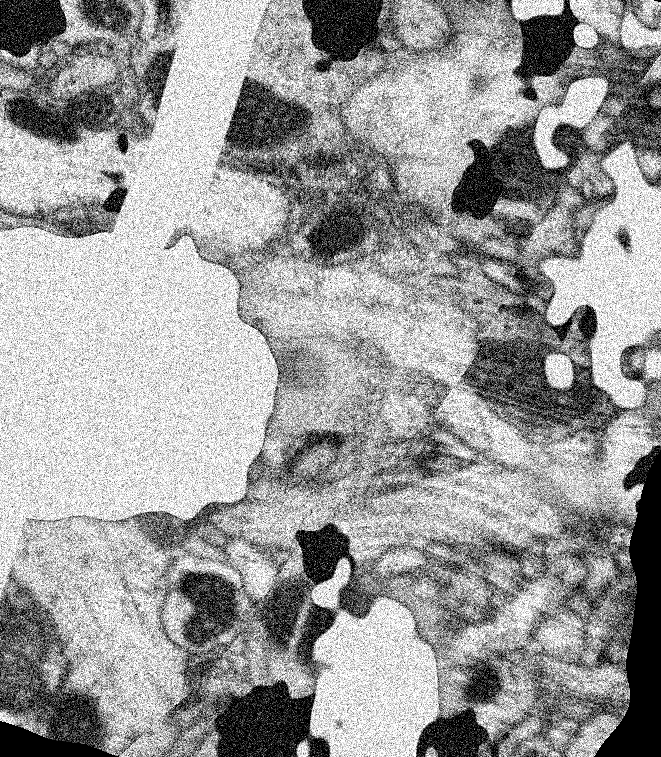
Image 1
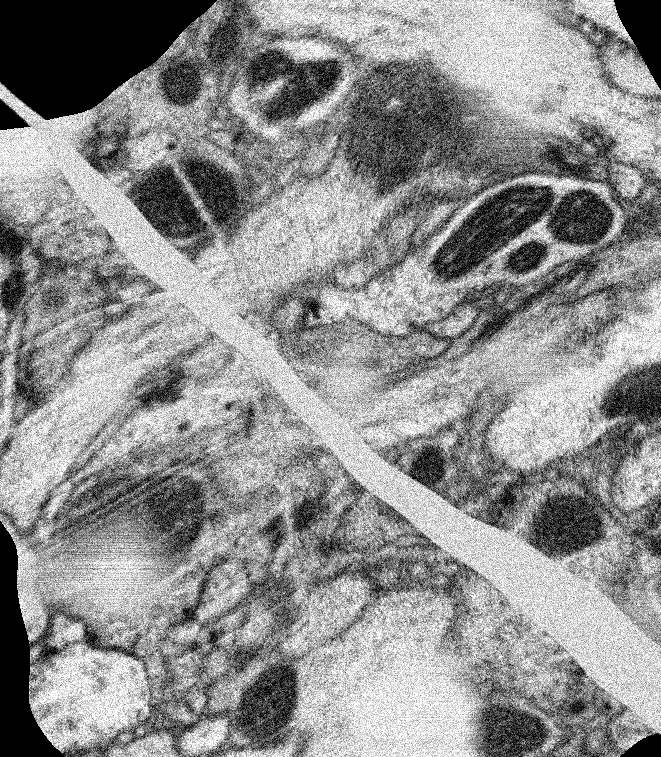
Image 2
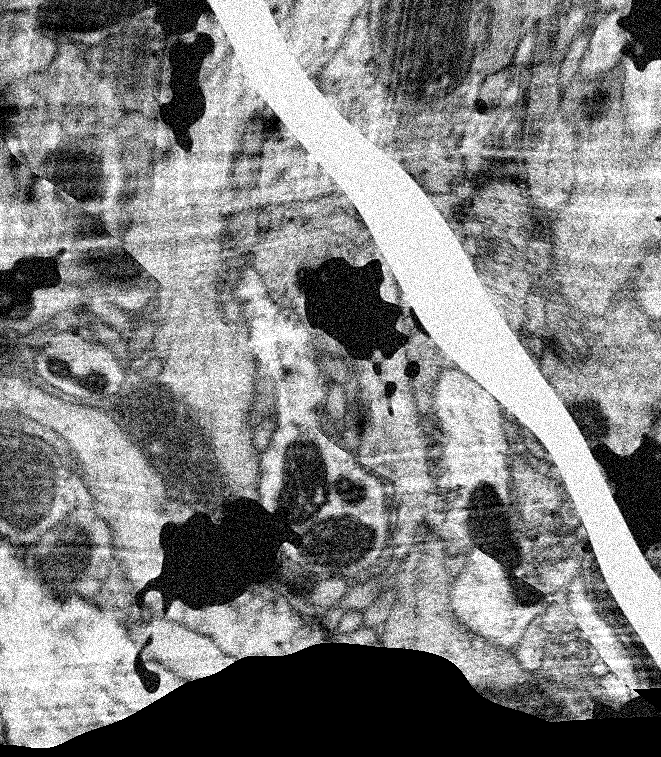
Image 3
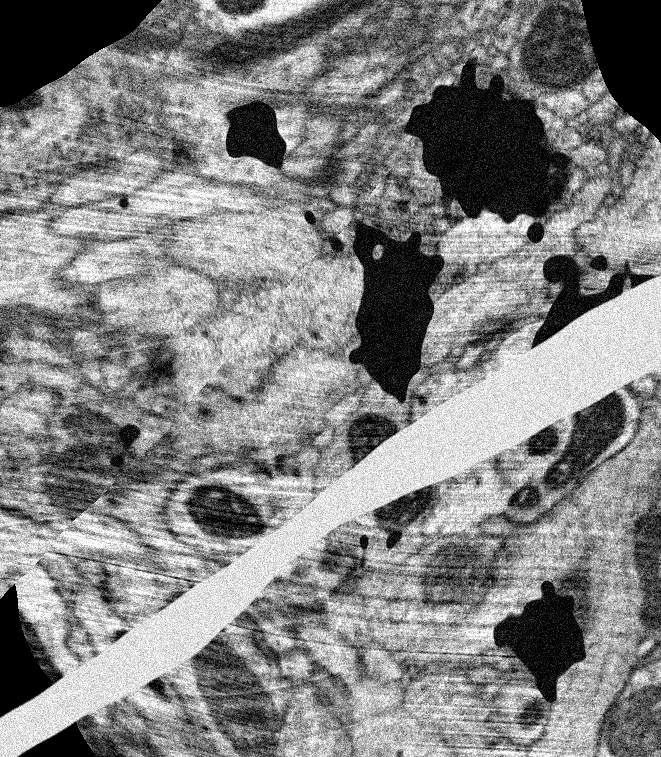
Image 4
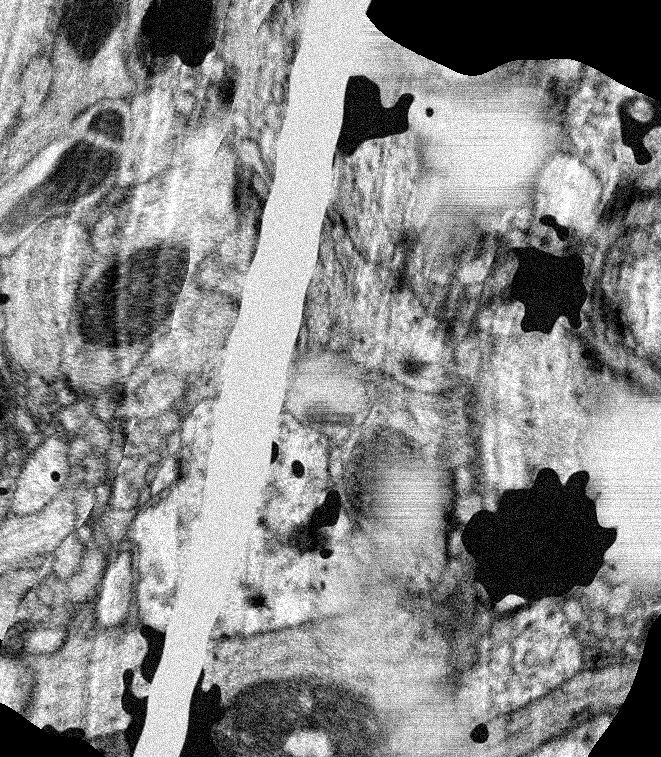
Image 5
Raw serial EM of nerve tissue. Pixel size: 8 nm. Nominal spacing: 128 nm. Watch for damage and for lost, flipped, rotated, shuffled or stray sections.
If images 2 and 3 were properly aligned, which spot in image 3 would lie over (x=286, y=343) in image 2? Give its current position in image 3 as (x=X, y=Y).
(x=265, y=225)

